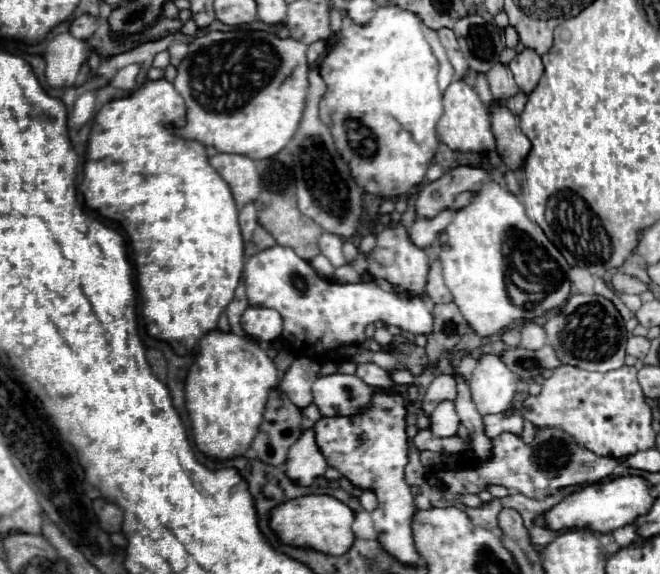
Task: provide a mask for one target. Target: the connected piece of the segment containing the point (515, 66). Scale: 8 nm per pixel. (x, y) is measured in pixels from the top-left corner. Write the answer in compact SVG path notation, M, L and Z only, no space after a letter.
M524 49L522 53L518 53L512 59L512 73L514 73L514 79L520 87L520 91L524 91L528 95L534 89L534 85L538 85L542 73L544 73L540 55L534 49Z

